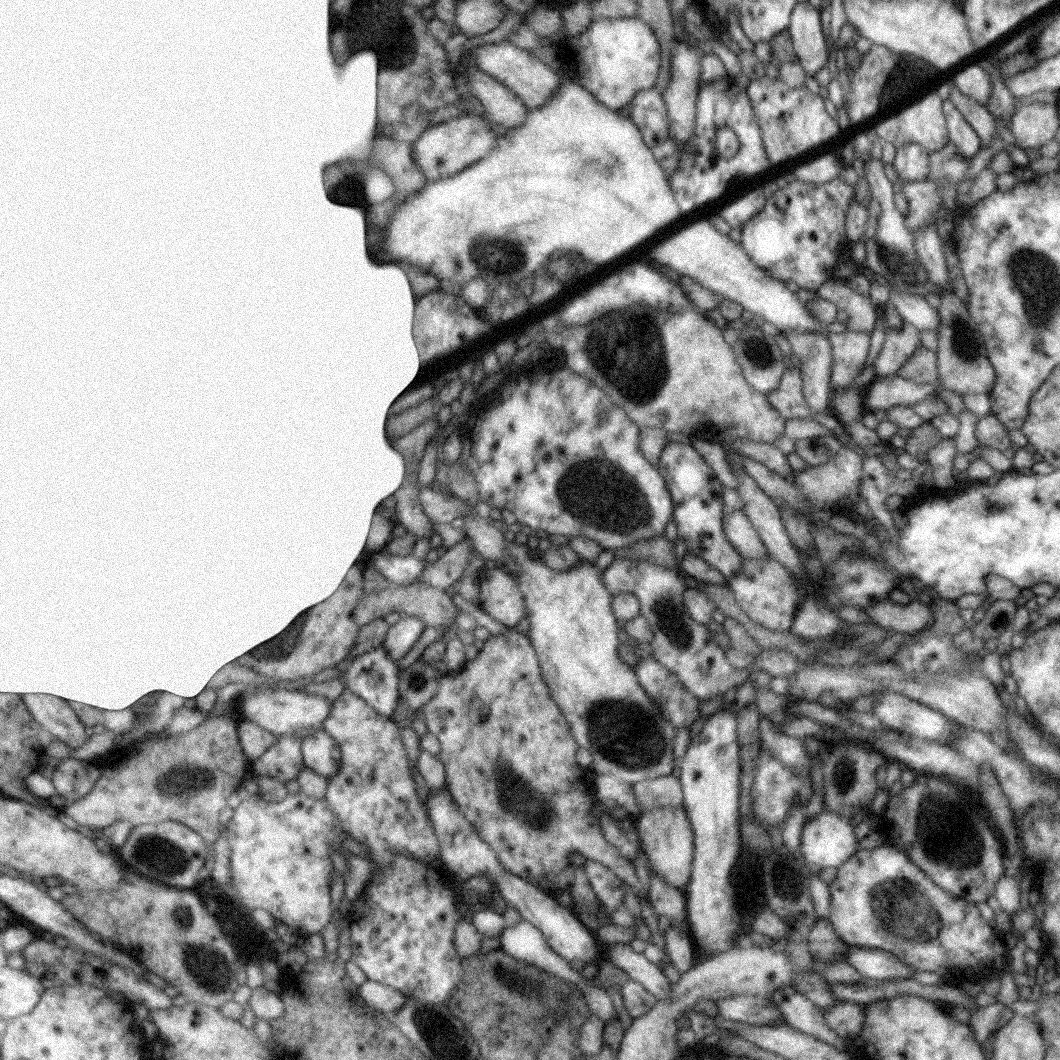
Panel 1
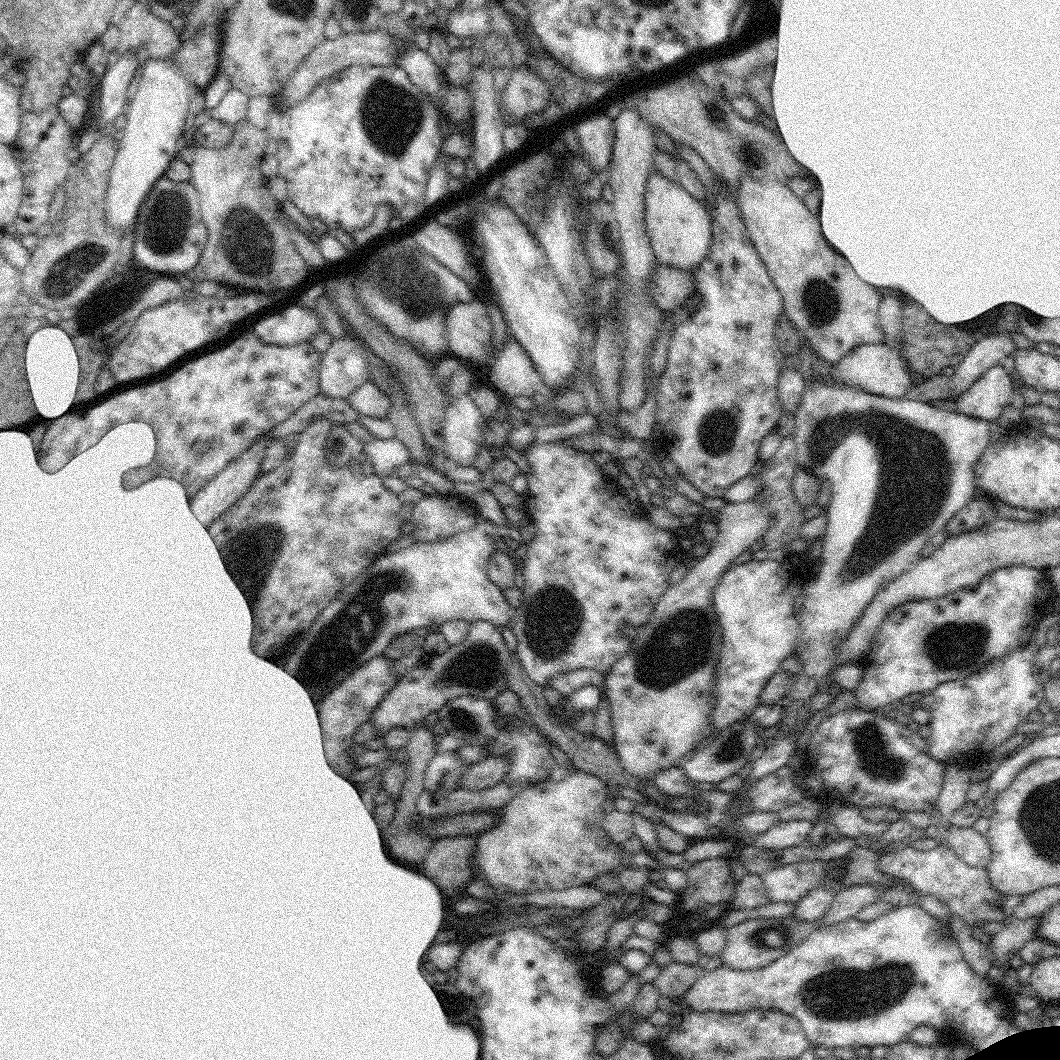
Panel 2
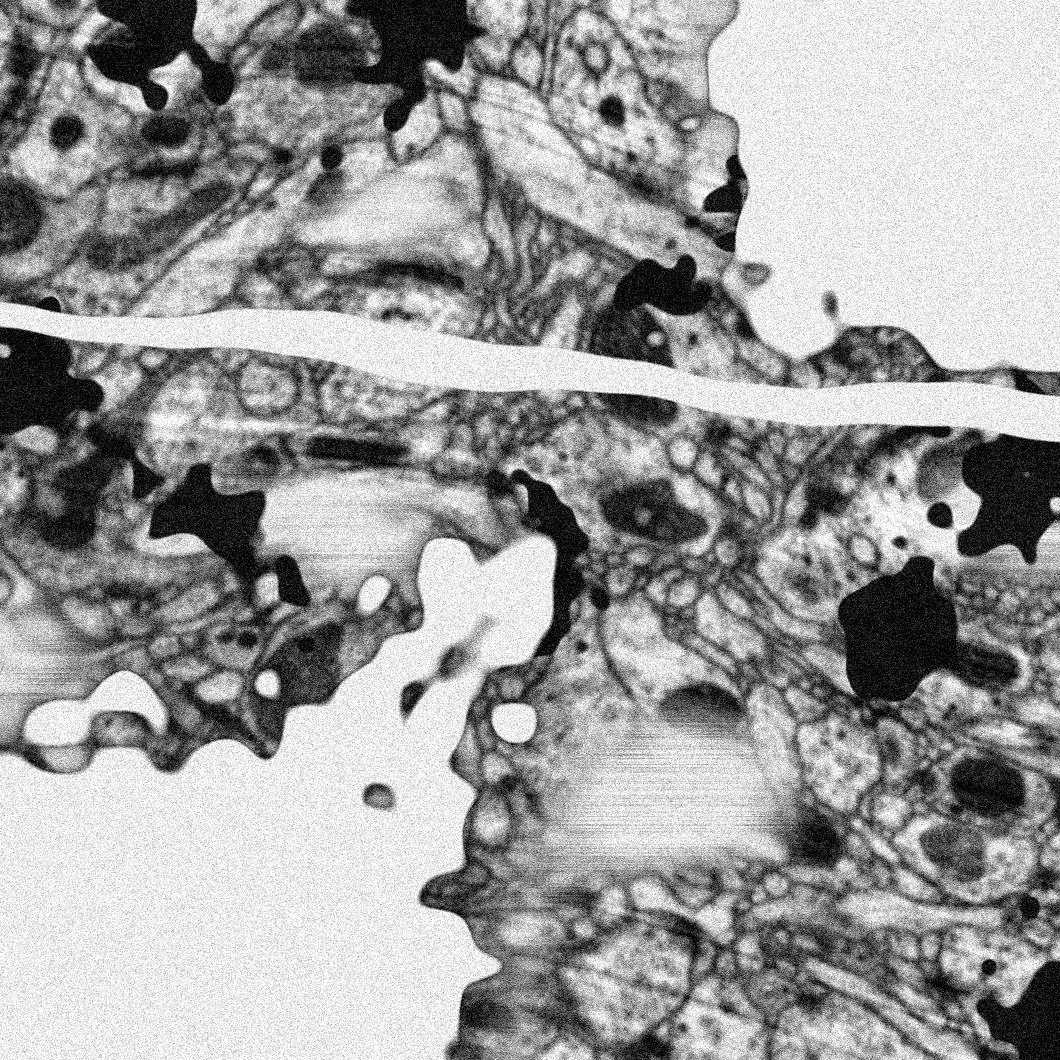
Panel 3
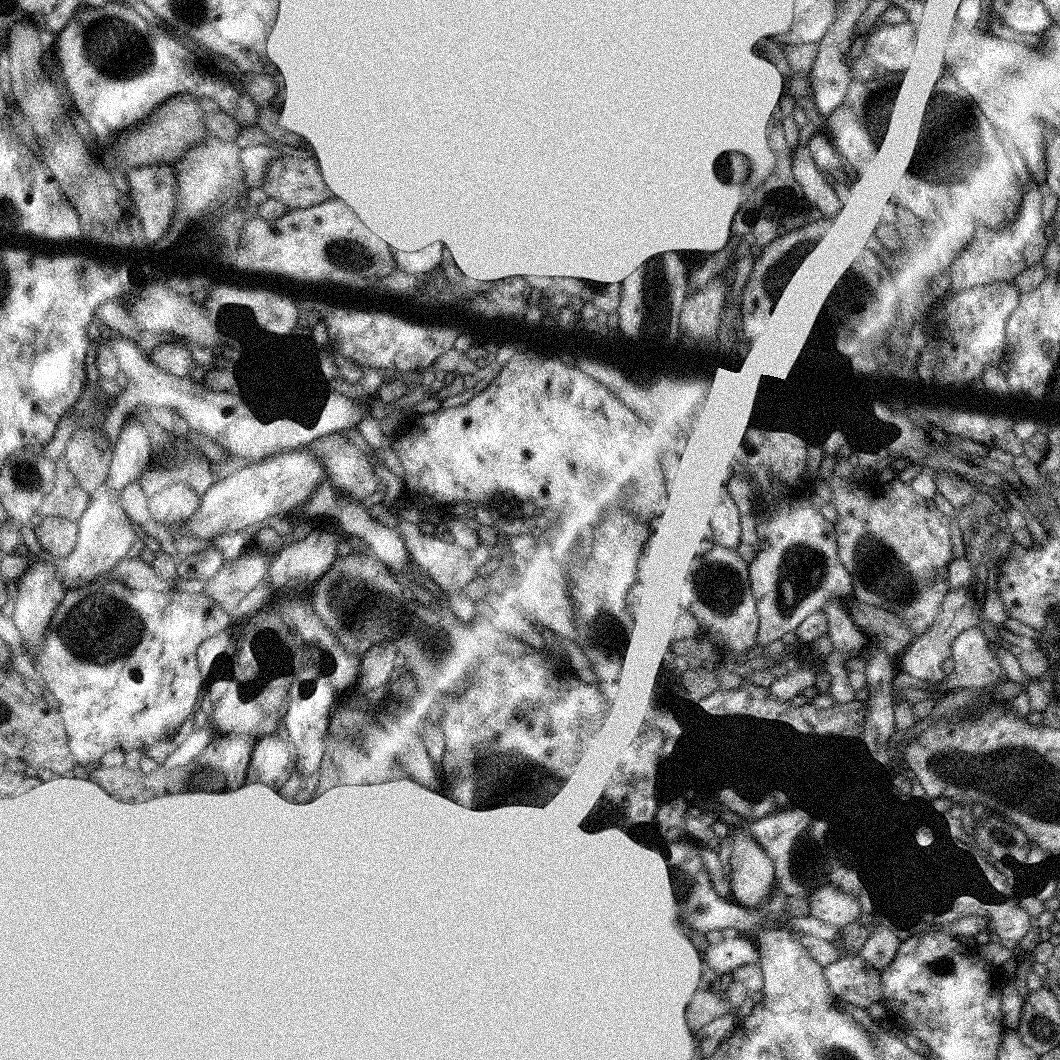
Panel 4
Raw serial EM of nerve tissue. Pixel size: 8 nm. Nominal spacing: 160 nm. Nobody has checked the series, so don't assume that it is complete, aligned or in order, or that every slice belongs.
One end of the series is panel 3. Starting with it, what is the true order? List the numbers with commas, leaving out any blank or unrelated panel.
3, 1, 2, 4

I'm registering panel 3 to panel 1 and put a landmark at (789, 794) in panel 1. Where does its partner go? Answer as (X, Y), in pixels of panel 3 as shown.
(849, 764)

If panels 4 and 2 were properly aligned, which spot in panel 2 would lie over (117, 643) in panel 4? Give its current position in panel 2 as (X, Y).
(379, 135)

